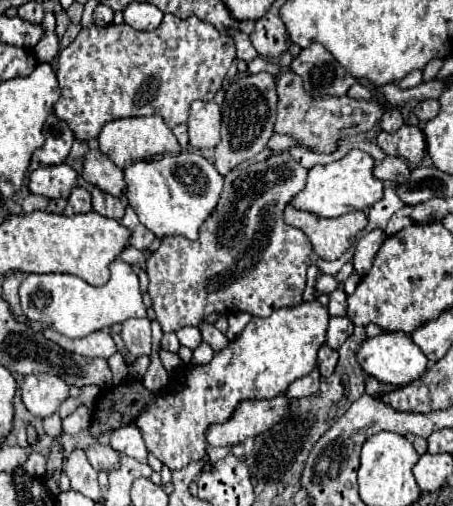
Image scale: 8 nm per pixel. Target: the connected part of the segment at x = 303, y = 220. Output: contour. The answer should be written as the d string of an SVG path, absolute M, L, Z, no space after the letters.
M287 205L285 223L301 229L309 237L313 251L321 259L335 261L355 243L357 233L365 227L365 213L351 211L341 217L323 219L313 213L299 211L293 205Z

